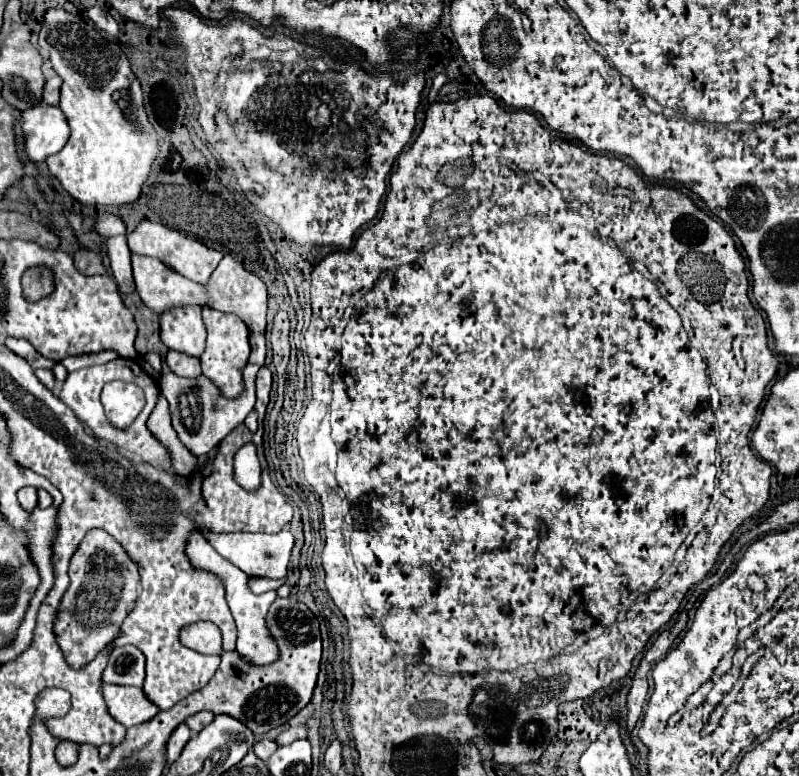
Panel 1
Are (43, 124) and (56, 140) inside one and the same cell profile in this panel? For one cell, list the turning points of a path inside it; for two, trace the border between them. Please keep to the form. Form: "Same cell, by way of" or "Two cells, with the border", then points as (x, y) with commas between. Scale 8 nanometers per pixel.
Same cell, by way of (53, 132)

